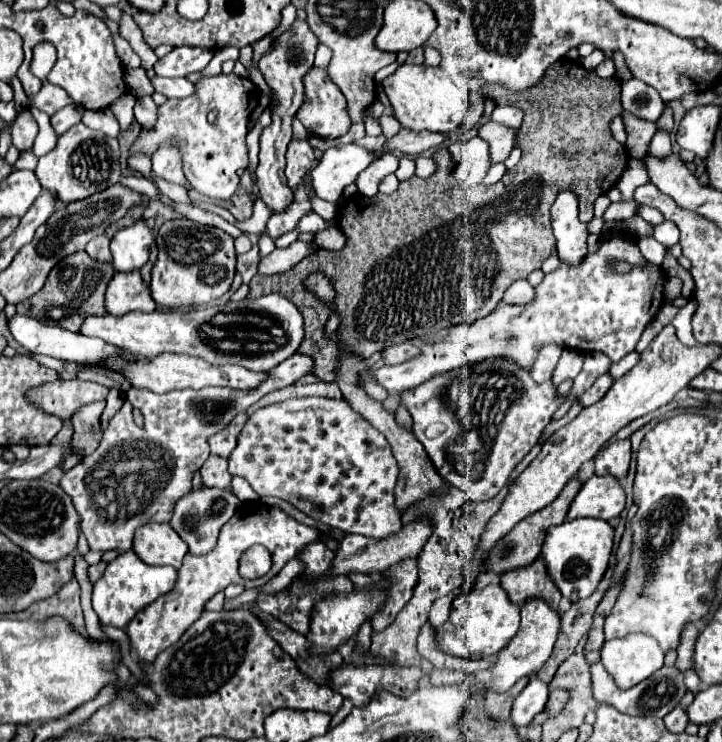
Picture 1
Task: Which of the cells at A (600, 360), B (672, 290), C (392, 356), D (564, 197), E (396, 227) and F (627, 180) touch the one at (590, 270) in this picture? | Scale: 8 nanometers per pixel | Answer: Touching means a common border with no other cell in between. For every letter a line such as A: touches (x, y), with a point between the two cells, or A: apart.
A: touches (600, 352)
B: touches (663, 289)
C: touches (405, 360)
D: touches (574, 263)
E: touches (473, 320)
F: apart

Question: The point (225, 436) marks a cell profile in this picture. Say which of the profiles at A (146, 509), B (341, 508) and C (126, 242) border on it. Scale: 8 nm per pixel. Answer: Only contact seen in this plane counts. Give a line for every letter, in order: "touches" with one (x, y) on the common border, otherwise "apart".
A: touches (220, 430)
B: touches (237, 436)
C: apart

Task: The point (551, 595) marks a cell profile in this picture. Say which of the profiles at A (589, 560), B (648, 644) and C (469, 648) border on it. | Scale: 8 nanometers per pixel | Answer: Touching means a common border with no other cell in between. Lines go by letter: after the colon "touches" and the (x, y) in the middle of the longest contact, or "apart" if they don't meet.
A: touches (550, 575)
B: apart
C: touches (508, 596)

